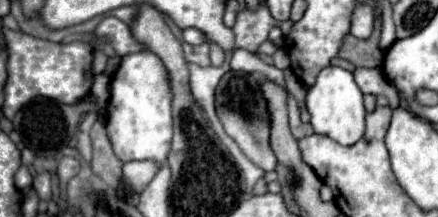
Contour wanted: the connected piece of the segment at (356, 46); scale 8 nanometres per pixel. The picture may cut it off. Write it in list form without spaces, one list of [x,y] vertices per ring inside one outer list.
[[[376,17],[374,21],[374,31],[368,39],[356,39],[352,35],[346,35],[340,47],[340,57],[350,61],[354,67],[378,67],[384,59],[384,53],[378,47],[380,41],[380,29],[382,29],[382,19]]]

